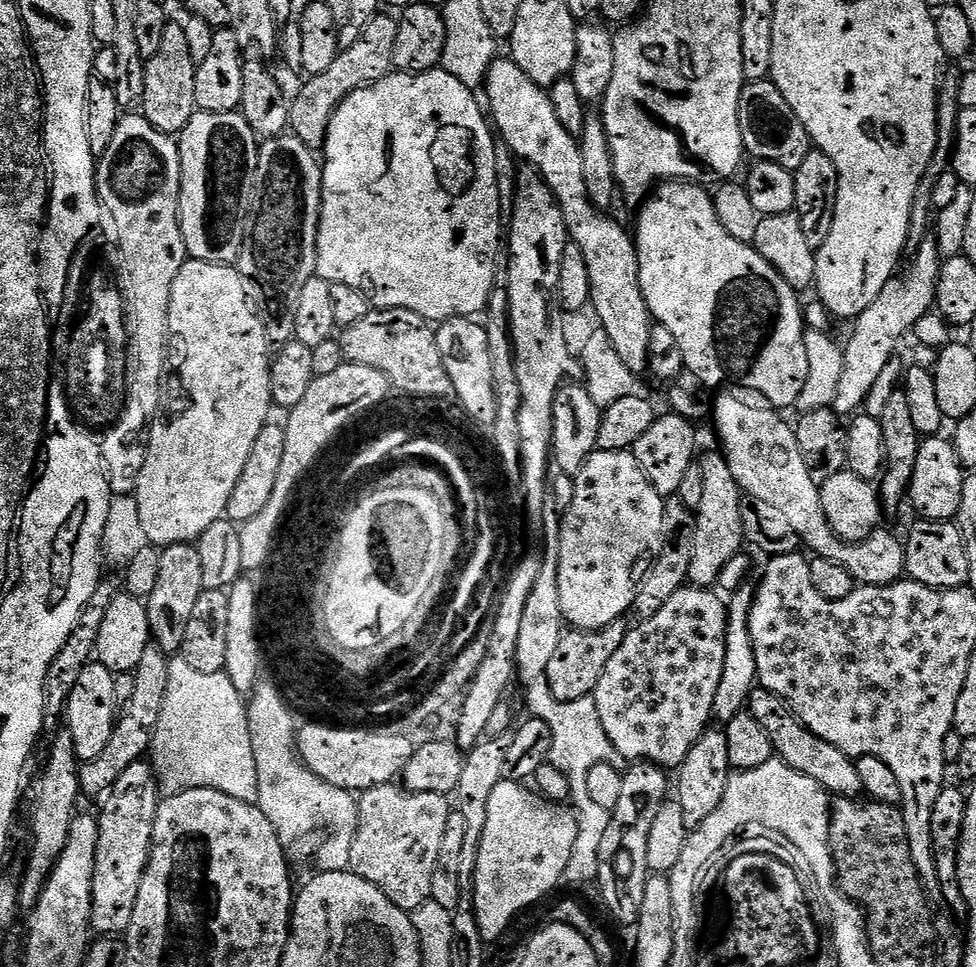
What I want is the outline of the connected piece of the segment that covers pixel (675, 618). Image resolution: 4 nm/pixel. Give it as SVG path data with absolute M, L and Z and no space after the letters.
M685 586L685 587L679 588L679 590L675 592L674 595L672 595L672 597L668 599L668 601L664 603L661 608L659 608L659 610L656 611L655 616L647 617L647 619L643 621L645 624L638 625L637 628L633 630L633 632L631 629L631 631L629 631L627 635L625 635L624 641L622 642L622 646L618 646L618 650L614 654L614 658L612 658L608 663L608 666L604 671L603 676L600 679L598 686L596 687L594 697L598 706L598 714L601 715L602 726L605 727L605 730L609 736L610 742L613 743L614 747L618 749L618 751L621 753L621 755L624 757L626 761L647 762L650 764L658 764L660 765L661 768L665 770L679 769L680 765L686 762L690 752L694 750L694 746L698 743L699 740L702 739L702 737L704 736L704 733L709 731L710 724L708 724L708 719L710 721L713 719L714 713L716 711L716 699L718 698L719 688L722 687L723 685L723 672L724 672L724 667L726 666L726 638L728 634L728 615L730 613L729 605L727 603L723 604L723 602L720 601L719 598L716 597L714 593L715 591L712 591L706 588L697 588L695 586Z

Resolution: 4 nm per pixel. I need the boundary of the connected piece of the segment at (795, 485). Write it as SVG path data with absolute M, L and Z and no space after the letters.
M720 396L716 400L716 432L720 435L719 447L722 455L727 460L730 470L734 474L736 483L751 499L770 502L777 510L792 516L794 530L798 530L802 537L802 544L809 553L815 554L819 559L831 560L833 564L842 566L856 579L860 586L879 586L882 584L894 584L905 575L907 564L905 545L896 536L888 532L877 530L869 535L867 540L859 542L845 542L833 530L828 521L828 510L822 504L820 497L821 485L817 477L809 468L802 450L798 446L795 427L786 424L773 409L768 406L759 408L756 404L747 404L736 396Z

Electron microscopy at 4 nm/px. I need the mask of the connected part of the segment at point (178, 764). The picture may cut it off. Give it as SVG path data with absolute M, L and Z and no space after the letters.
M182 658L169 659L168 669L170 678L166 686L166 702L150 749L150 760L161 789L175 794L187 788L213 788L234 798L242 798L242 802L257 803L258 766L254 762L254 746L250 742L245 697L235 688L226 671L202 674L202 670L194 670L194 666Z

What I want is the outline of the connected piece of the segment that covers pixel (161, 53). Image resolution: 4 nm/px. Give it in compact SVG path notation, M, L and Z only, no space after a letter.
M168 22L158 52L144 65L144 98L142 114L163 132L179 134L184 131L196 107L196 63L190 56L190 45L184 24Z

